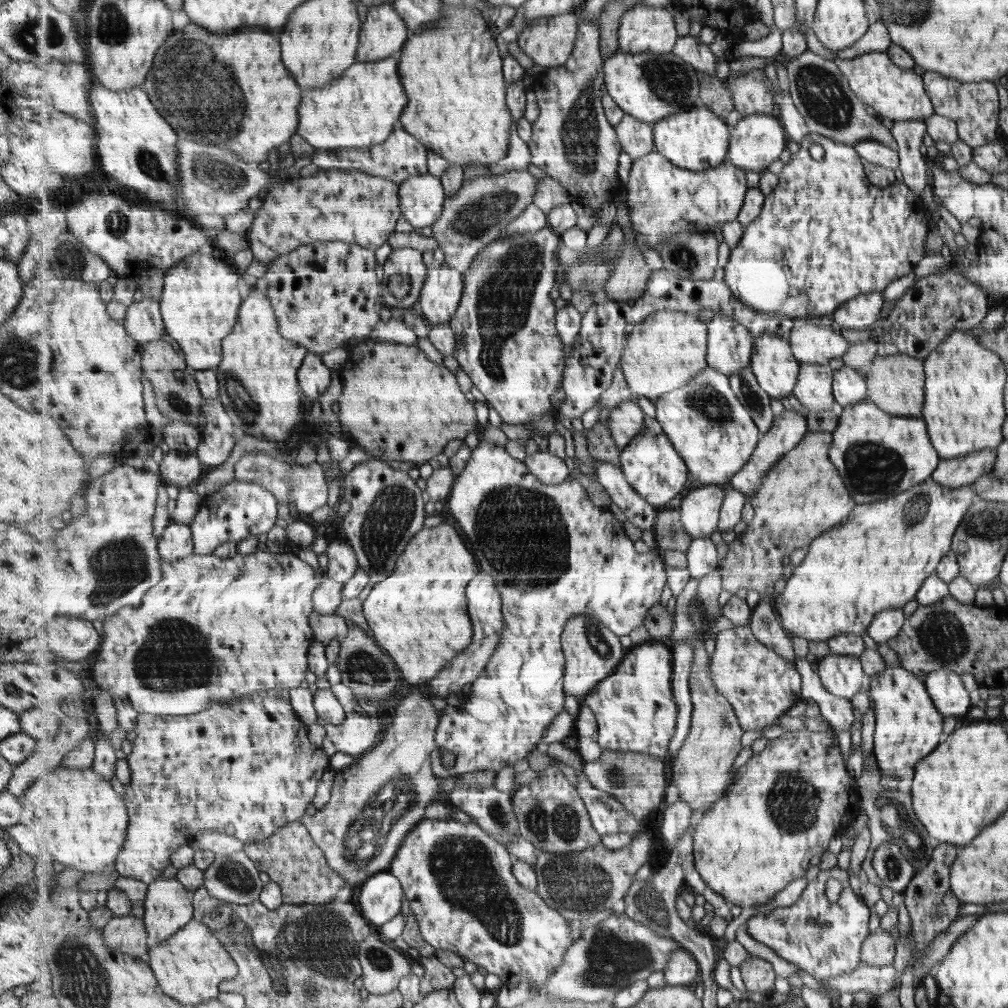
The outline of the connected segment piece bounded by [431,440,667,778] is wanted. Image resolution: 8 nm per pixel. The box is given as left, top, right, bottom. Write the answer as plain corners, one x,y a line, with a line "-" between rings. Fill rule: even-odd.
480,441
472,450
472,457
469,459
465,470
461,472
461,476
454,480
453,488
450,496
447,498
448,510
454,517
456,522
466,534
471,543
471,550
475,552
481,572
495,576
494,580
498,585
499,593
502,597
502,612
504,617
503,635
501,641
489,660
487,667
480,673
479,678
470,685
469,699
463,702
459,708
447,705
441,710
441,717
437,730
435,730
435,744
437,748
431,754
431,764
435,775
441,778
449,778
449,776
459,776
465,773
475,771
495,771
499,772
505,768
505,765
514,765
515,762
526,758
527,754
535,747
542,747
541,736
549,724
555,720
555,716
565,710
566,706
566,691
564,688
564,674
566,669
566,657
562,650
562,634
566,623
570,618
581,614
589,614
598,620
601,620
613,633
617,636
627,636
633,630
643,625
643,620
647,618
649,609
654,608
654,604
658,603
663,588
667,582
667,564
664,562
662,552
658,550
649,550
646,553
639,553
635,550
635,544
629,540
629,536
625,534
623,523
615,518
615,514
607,510
605,507
597,507
583,484
579,482
579,476
572,475
565,482
556,485
545,484
535,476
535,473
529,471
529,467
525,461
516,459
511,456
503,445
495,445
486,441
-
443,750
454,754
454,765
449,768
443,764

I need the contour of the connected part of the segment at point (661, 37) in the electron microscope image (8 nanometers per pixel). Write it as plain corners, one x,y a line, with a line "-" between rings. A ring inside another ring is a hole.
643,4
623,15
619,34
621,51
636,55
673,53
679,40
671,12

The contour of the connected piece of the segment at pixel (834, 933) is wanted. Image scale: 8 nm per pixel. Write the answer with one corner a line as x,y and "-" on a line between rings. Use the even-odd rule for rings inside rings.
835,866
820,871
795,903
779,907
767,915
750,917
744,928
753,939
773,949
778,956
807,971
815,979
825,980
851,974
860,965
863,943
871,935
871,911
872,908
861,901
851,887
849,873
-
829,878
835,878
842,884
842,892
836,902
831,902
825,894

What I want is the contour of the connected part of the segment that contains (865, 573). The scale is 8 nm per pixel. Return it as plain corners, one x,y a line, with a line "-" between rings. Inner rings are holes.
929,478
897,496
857,506
851,520
813,540
803,564
794,568
784,591
775,598
783,629
807,641
827,641
847,633
861,636
867,632
880,613
901,609
917,595
927,576
933,574
942,557
950,551
955,529
976,499
977,493
971,486
943,488

